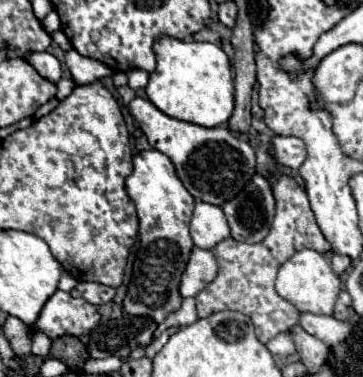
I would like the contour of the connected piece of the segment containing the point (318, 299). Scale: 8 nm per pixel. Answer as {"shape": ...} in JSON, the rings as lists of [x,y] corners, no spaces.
{"shape":[[[304,249],[304,251],[298,251],[292,259],[288,259],[280,267],[278,279],[276,279],[276,291],[286,301],[290,301],[300,313],[308,311],[318,315],[332,315],[336,297],[342,291],[342,281],[340,281],[340,275],[332,269],[332,263],[326,255],[314,249]]]}

